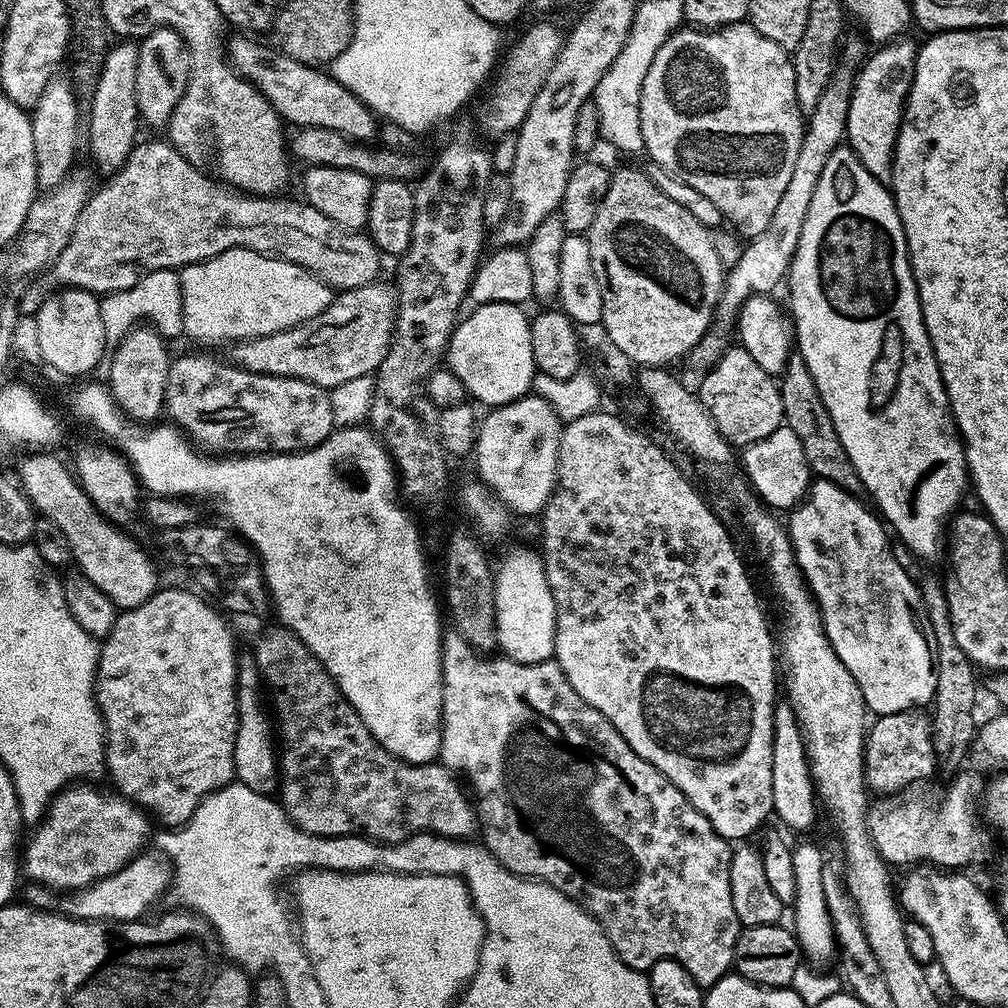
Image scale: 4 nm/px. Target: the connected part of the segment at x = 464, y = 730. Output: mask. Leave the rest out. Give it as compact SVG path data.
M445 631L440 637L440 680L444 683L444 697L440 711L442 727L438 760L444 767L452 769L453 773L461 777L468 776L472 783L471 795L474 797L478 832L481 837L484 835L483 847L514 875L549 884L562 895L569 896L585 912L589 912L608 935L612 949L623 964L639 969L640 948L660 948L661 957L678 961L701 986L715 984L729 971L734 960L736 940L742 931L740 919L734 910L734 898L730 898L730 858L733 845L716 833L712 823L685 798L682 790L674 786L674 782L667 780L653 764L639 756L626 742L626 738L618 734L615 726L573 690L555 659L535 662L488 659L492 658L472 648L470 642L458 631Z

